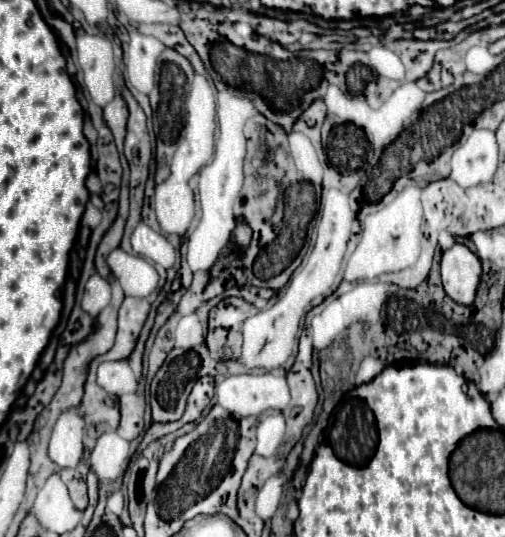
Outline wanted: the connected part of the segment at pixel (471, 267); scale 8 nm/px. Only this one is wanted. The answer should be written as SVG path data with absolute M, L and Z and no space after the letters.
M455 243L451 249L443 251L441 257L441 279L445 293L461 303L471 305L481 277L479 257L461 243Z

